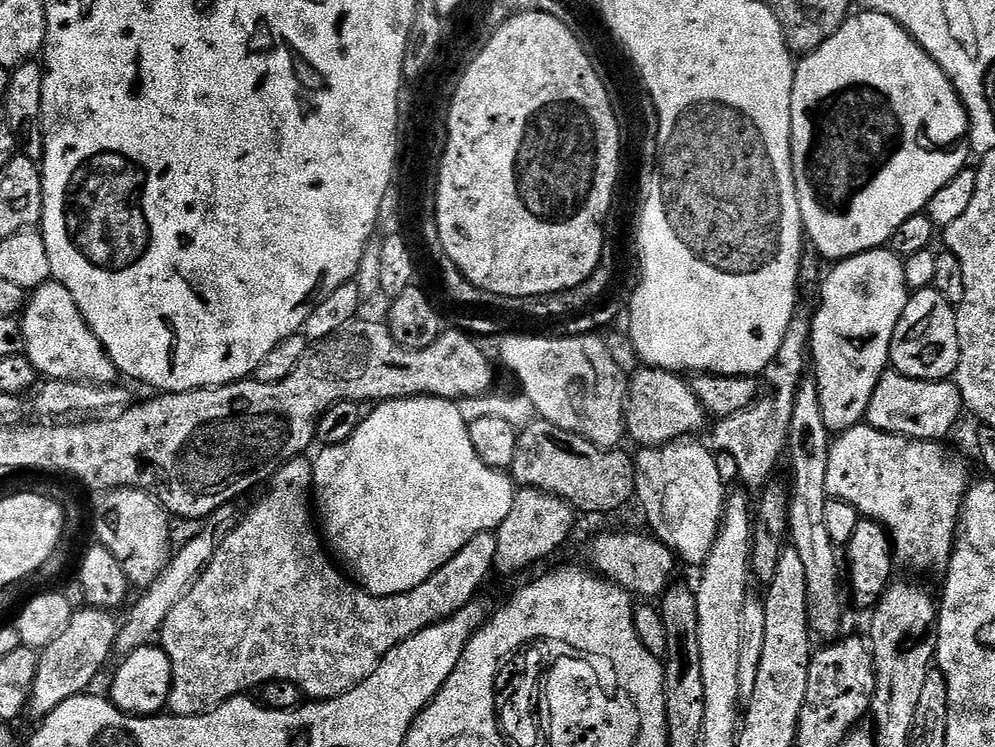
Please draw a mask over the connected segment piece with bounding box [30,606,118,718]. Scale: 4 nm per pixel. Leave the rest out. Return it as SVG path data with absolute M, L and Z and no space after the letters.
M85 606L81 608L80 611L73 611L72 621L68 623L66 630L62 634L58 634L58 638L54 638L54 642L50 642L47 648L43 649L43 651L39 653L38 659L36 660L36 676L32 679L32 695L30 697L30 712L33 712L33 714L36 715L36 718L43 718L50 715L54 709L56 709L58 706L62 706L62 702L66 702L71 698L71 696L78 696L87 693L89 689L91 689L88 687L91 686L92 679L94 679L95 676L99 674L100 667L102 667L103 664L107 662L108 655L113 655L114 649L116 647L116 633L118 631L118 624L117 621L112 621L108 615L109 613L107 611L91 606Z

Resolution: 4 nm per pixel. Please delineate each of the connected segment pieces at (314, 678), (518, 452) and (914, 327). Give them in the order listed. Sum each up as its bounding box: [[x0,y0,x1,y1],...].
[[158,479,494,717],[510,419,634,513],[886,294,960,380]]

